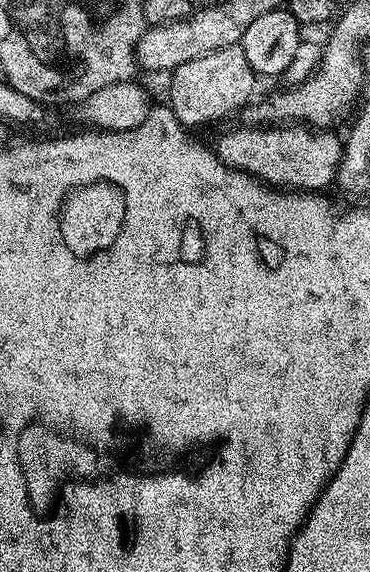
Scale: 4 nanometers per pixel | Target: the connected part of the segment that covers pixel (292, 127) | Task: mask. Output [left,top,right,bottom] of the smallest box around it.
[216,123,344,191]

